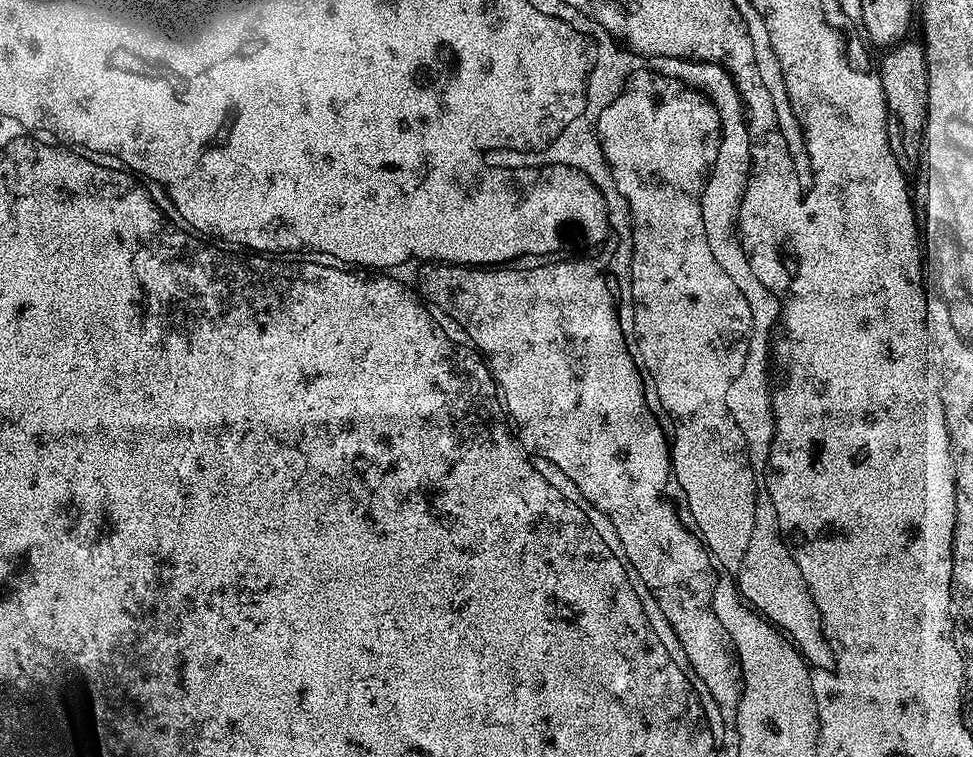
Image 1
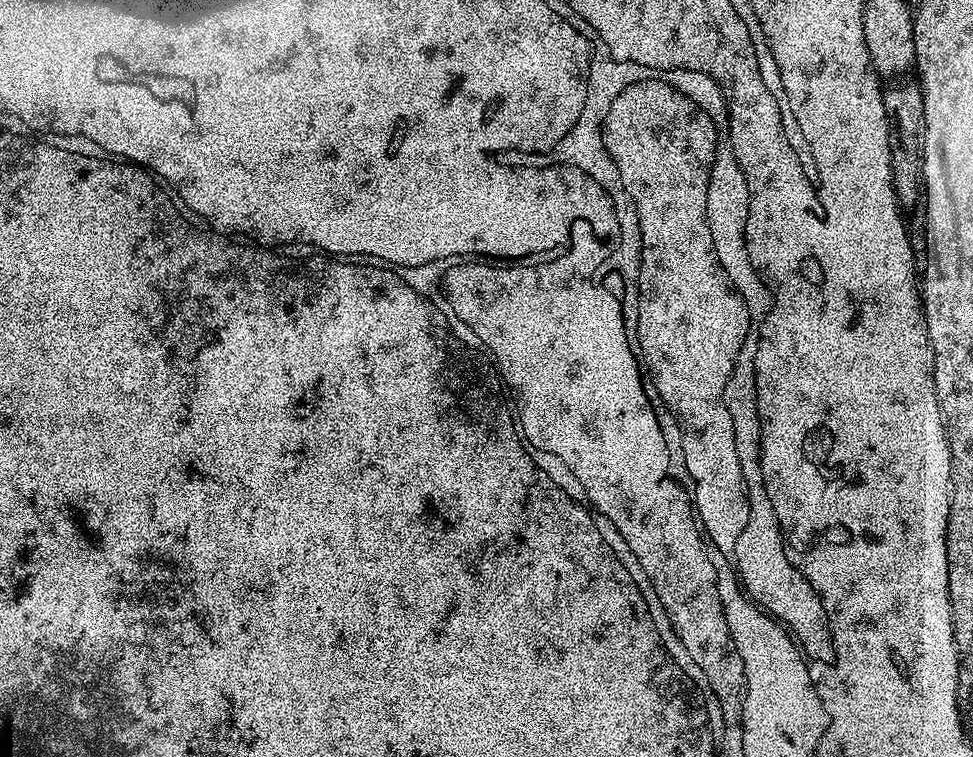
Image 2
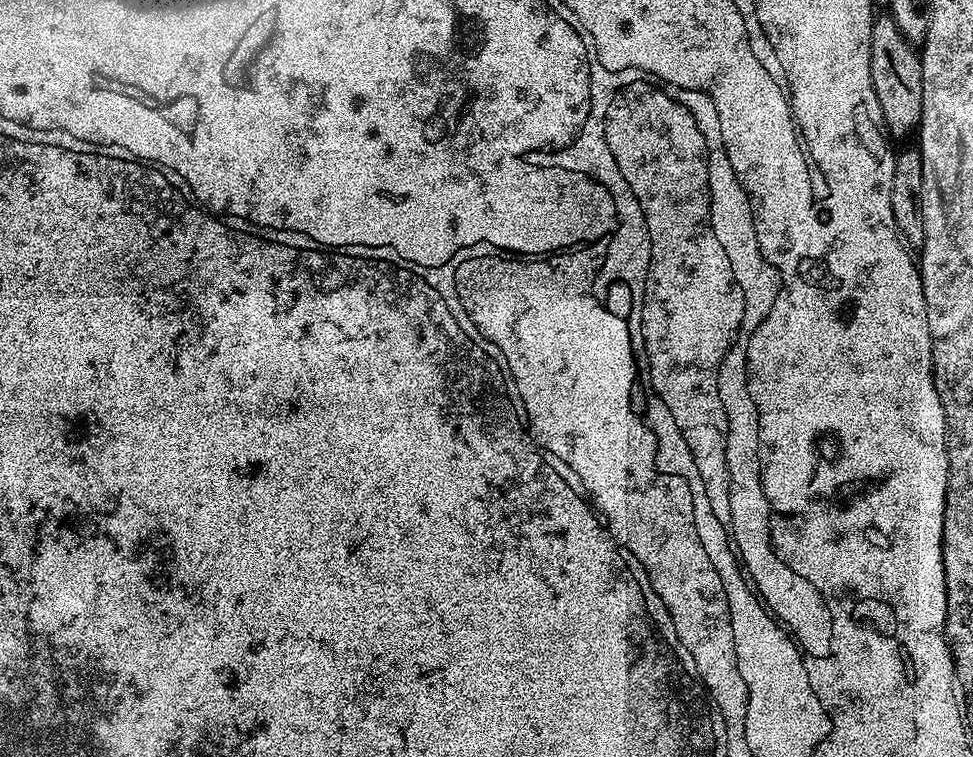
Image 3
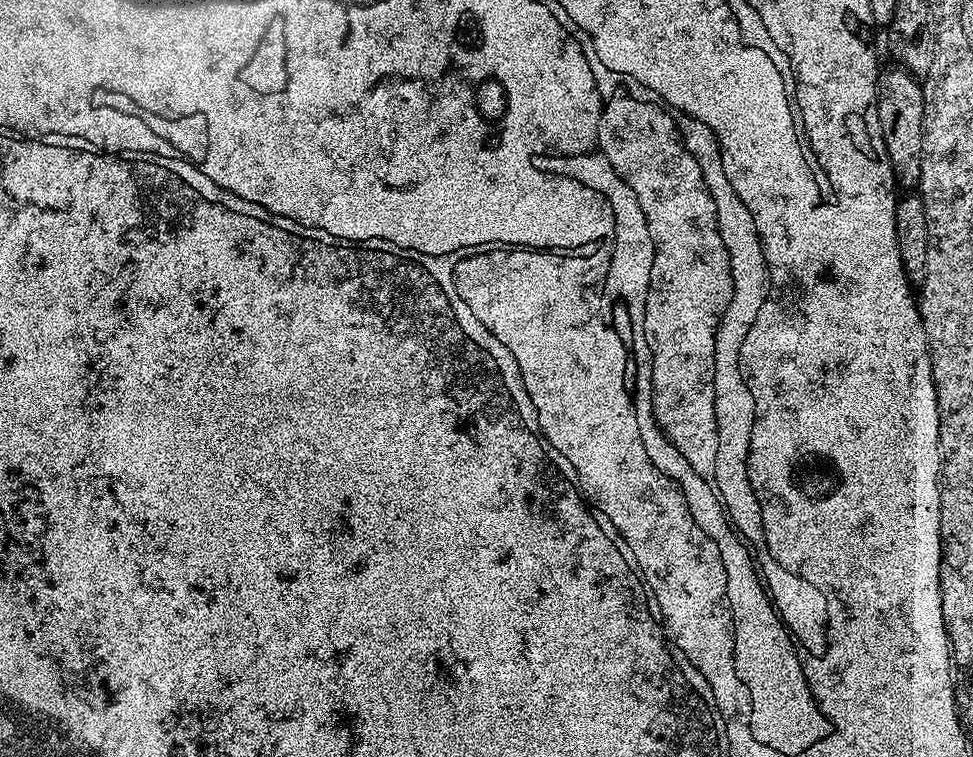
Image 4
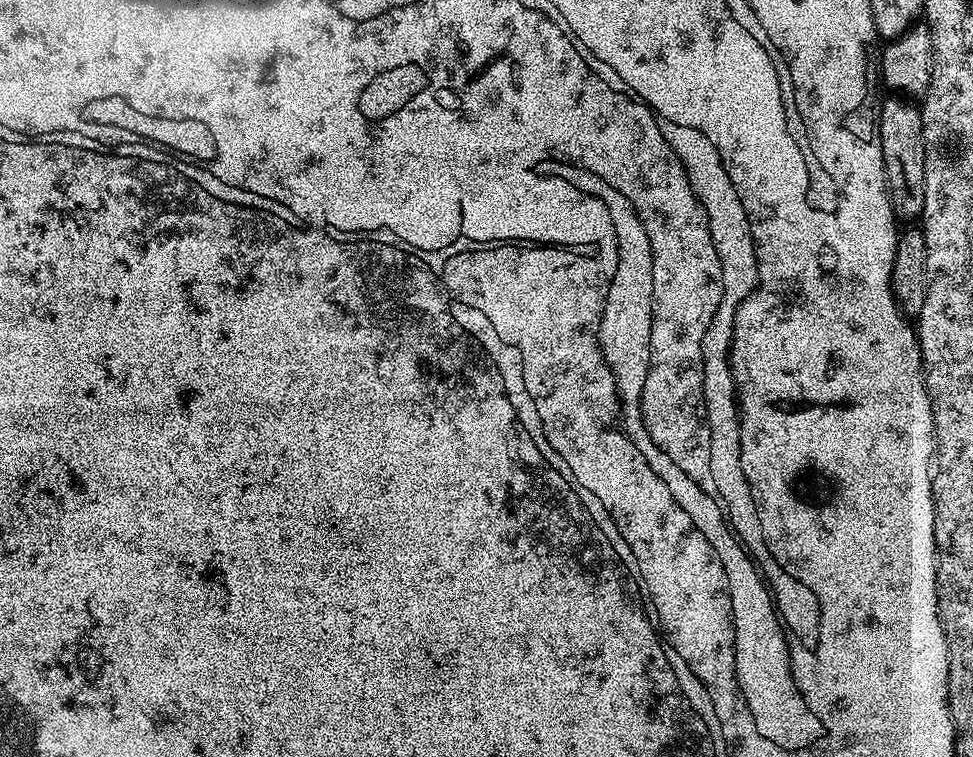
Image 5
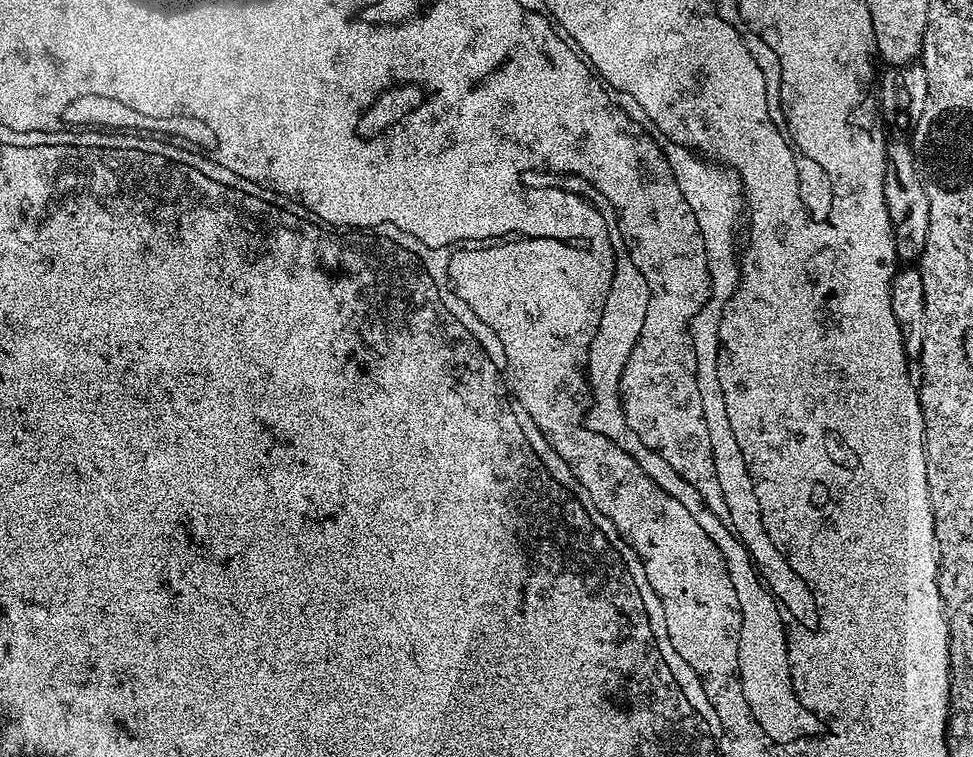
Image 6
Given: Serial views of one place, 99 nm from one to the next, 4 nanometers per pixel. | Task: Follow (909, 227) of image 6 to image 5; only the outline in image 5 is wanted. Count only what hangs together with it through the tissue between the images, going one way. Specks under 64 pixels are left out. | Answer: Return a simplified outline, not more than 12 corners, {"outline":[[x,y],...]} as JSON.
{"outline":[[908,98],[878,108],[892,210],[923,217],[924,123]]}

